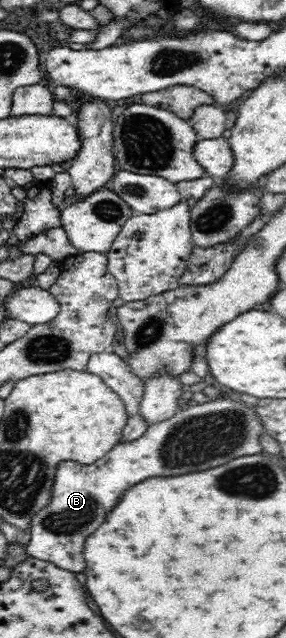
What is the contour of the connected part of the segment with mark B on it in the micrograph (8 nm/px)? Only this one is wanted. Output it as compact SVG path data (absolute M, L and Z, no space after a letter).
M226 395L214 399L198 398L190 407L183 405L170 419L150 426L137 440L116 445L107 455L97 459L94 463L84 465L74 461L62 461L56 471L56 483L52 489L50 503L33 515L29 529L31 539L25 545L24 550L28 557L54 563L60 569L73 574L82 573L86 569L86 561L82 555L84 541L88 535L92 535L100 527L100 523L106 521L108 513L112 511L112 505L116 503L122 491L130 489L138 481L152 477L152 475L164 475L164 477L184 475L184 473L212 469L239 457L262 454L260 437L264 433L266 431L262 420L255 412L254 405L234 400Z

